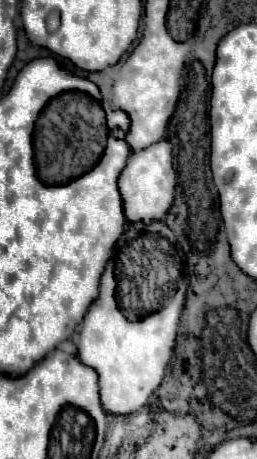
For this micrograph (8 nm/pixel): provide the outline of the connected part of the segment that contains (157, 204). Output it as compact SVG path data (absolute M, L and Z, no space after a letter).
M160 140L142 152L132 152L128 156L126 168L118 178L118 190L122 196L122 208L128 222L144 222L152 224L162 220L172 206L174 200L174 186L176 174L172 170L172 146L168 140Z

